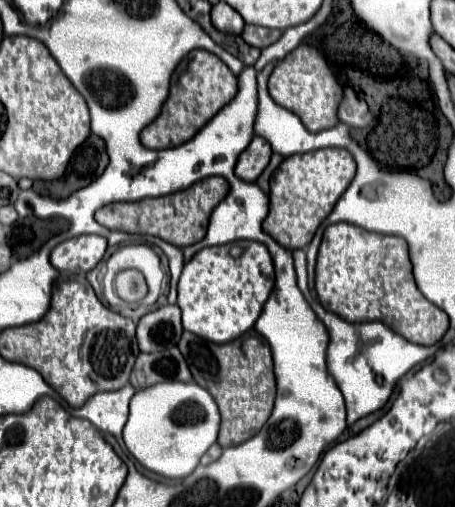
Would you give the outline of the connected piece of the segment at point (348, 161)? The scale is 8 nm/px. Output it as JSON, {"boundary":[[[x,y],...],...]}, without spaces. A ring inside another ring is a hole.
{"boundary":[[[319,149],[283,159],[269,181],[269,213],[263,221],[263,231],[285,249],[307,247],[353,177],[355,161],[347,149]]]}

